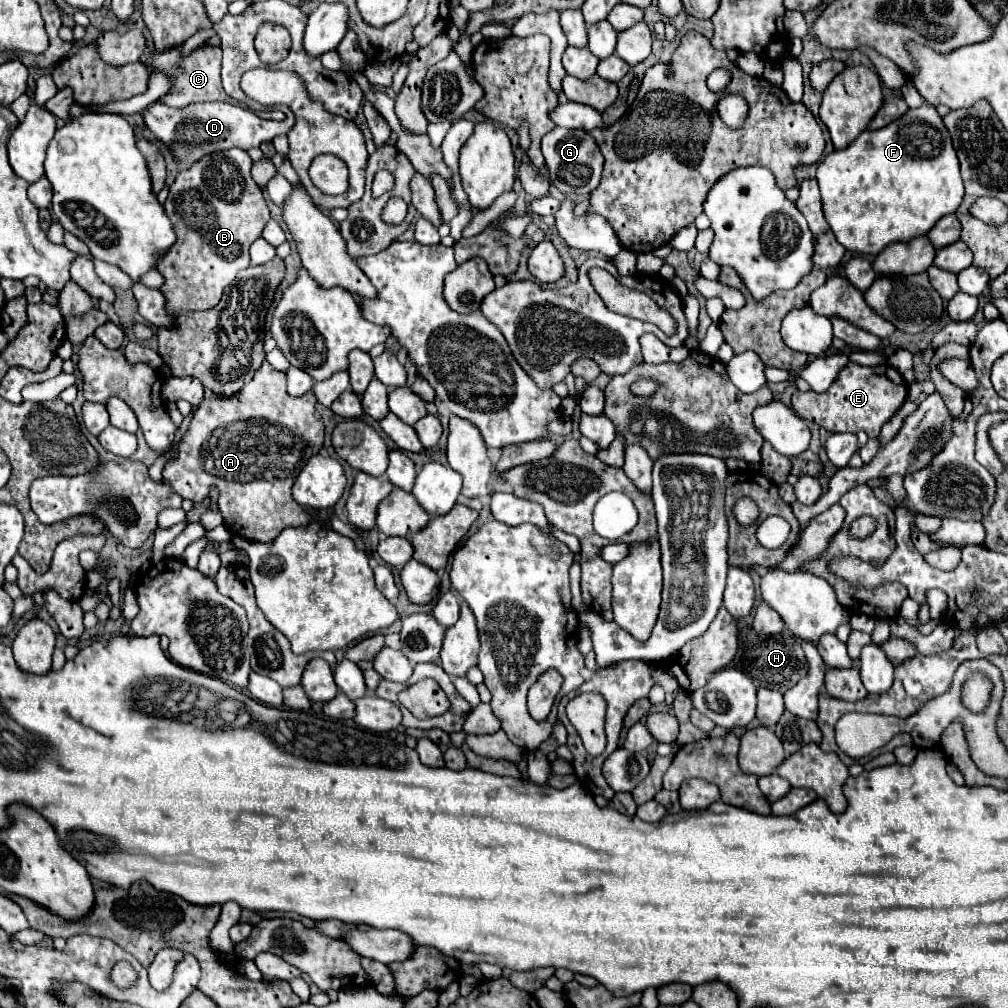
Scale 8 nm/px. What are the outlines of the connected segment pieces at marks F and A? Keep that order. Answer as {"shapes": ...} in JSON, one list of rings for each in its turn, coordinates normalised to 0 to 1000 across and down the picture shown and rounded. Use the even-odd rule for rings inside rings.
{"shapes":[[[[920,101],[914,107],[898,111],[898,115],[874,129],[856,131],[842,143],[842,147],[824,151],[811,165],[811,181],[816,196],[818,218],[830,240],[844,250],[866,254],[886,240],[902,240],[908,234],[918,234],[932,216],[945,212],[951,206],[957,190],[941,131],[938,131],[936,117]]],[[[265,359],[253,369],[251,377],[243,381],[231,395],[209,395],[193,407],[189,423],[178,438],[178,452],[162,464],[162,476],[182,494],[200,498],[209,482],[219,486],[217,508],[229,530],[253,538],[271,538],[281,524],[305,522],[313,514],[289,494],[289,482],[303,458],[320,442],[320,419],[313,413],[313,391],[291,395],[283,387],[283,371],[271,367]]]]}

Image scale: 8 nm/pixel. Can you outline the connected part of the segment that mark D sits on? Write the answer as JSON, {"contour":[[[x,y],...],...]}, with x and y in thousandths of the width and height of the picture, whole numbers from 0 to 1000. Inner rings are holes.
{"contour":[[[154,101],[142,111],[142,115],[148,129],[158,139],[162,139],[180,161],[191,163],[199,155],[211,149],[255,147],[261,141],[269,141],[271,135],[275,133],[285,133],[293,123],[293,115],[287,105],[281,105],[281,109],[285,111],[285,117],[281,121],[271,121],[271,119],[261,119],[249,109],[231,105],[227,101],[197,101],[197,103],[188,103],[184,107],[170,107],[162,101]]]}

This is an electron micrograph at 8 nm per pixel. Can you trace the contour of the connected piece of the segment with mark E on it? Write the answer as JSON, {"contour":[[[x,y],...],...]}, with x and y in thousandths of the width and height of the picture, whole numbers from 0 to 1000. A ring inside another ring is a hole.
{"contour":[[[842,359],[830,371],[828,379],[814,391],[811,389],[789,389],[785,395],[787,407],[791,413],[813,421],[822,429],[844,429],[850,431],[858,427],[864,435],[872,433],[874,423],[894,405],[900,395],[900,383],[896,373],[884,363],[872,363],[872,371],[868,365],[858,365],[848,359]]]}

